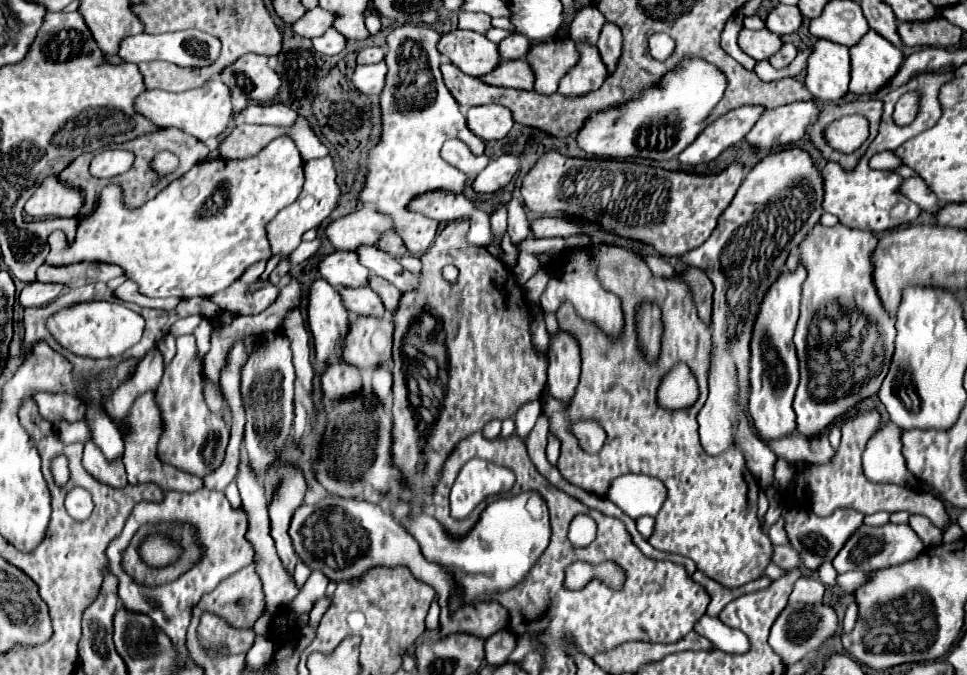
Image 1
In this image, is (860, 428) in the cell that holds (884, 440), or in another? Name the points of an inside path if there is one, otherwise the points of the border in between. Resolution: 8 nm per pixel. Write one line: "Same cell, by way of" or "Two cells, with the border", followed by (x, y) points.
Two cells, with the border (881, 426), (880, 429), (877, 429), (876, 435), (869, 439), (868, 445), (865, 447), (861, 457), (865, 477), (873, 483), (912, 488)

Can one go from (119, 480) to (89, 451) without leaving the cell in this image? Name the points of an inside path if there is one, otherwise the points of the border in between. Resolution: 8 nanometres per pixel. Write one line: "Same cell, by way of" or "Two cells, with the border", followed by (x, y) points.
Same cell, by way of (103, 468)

